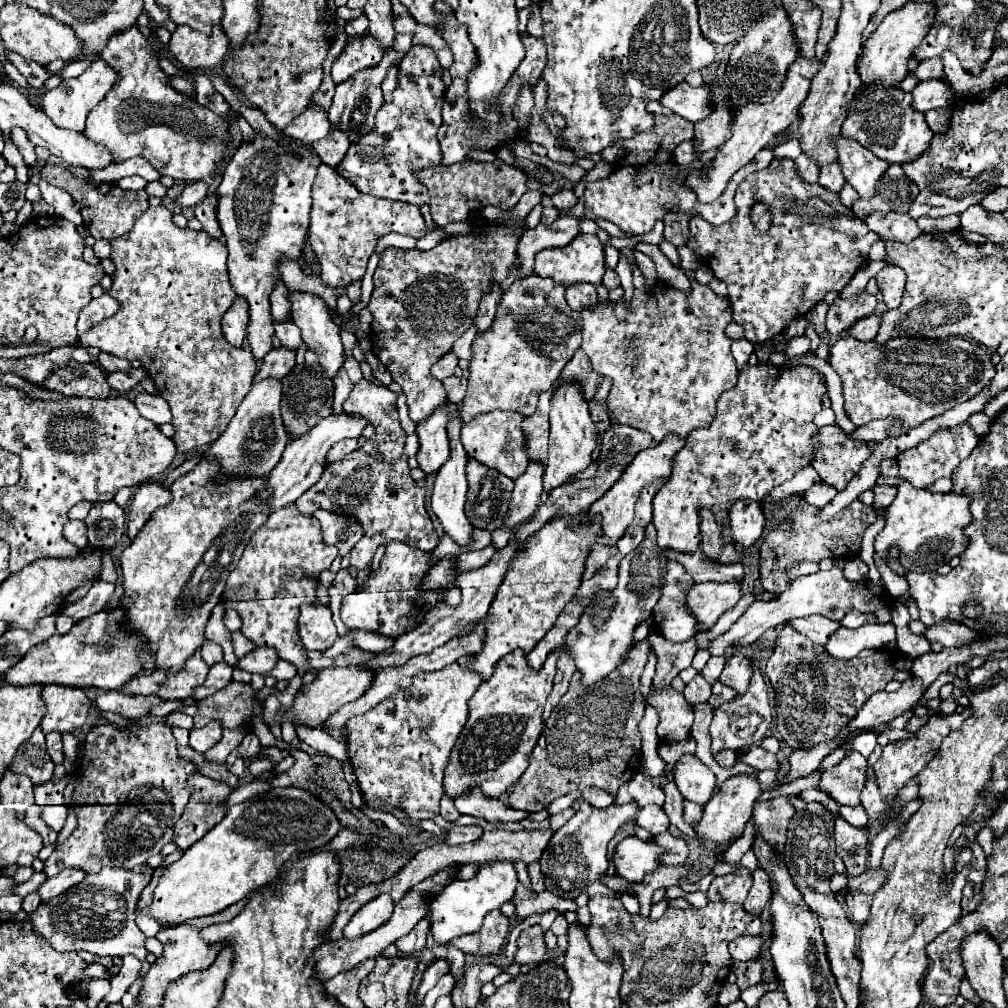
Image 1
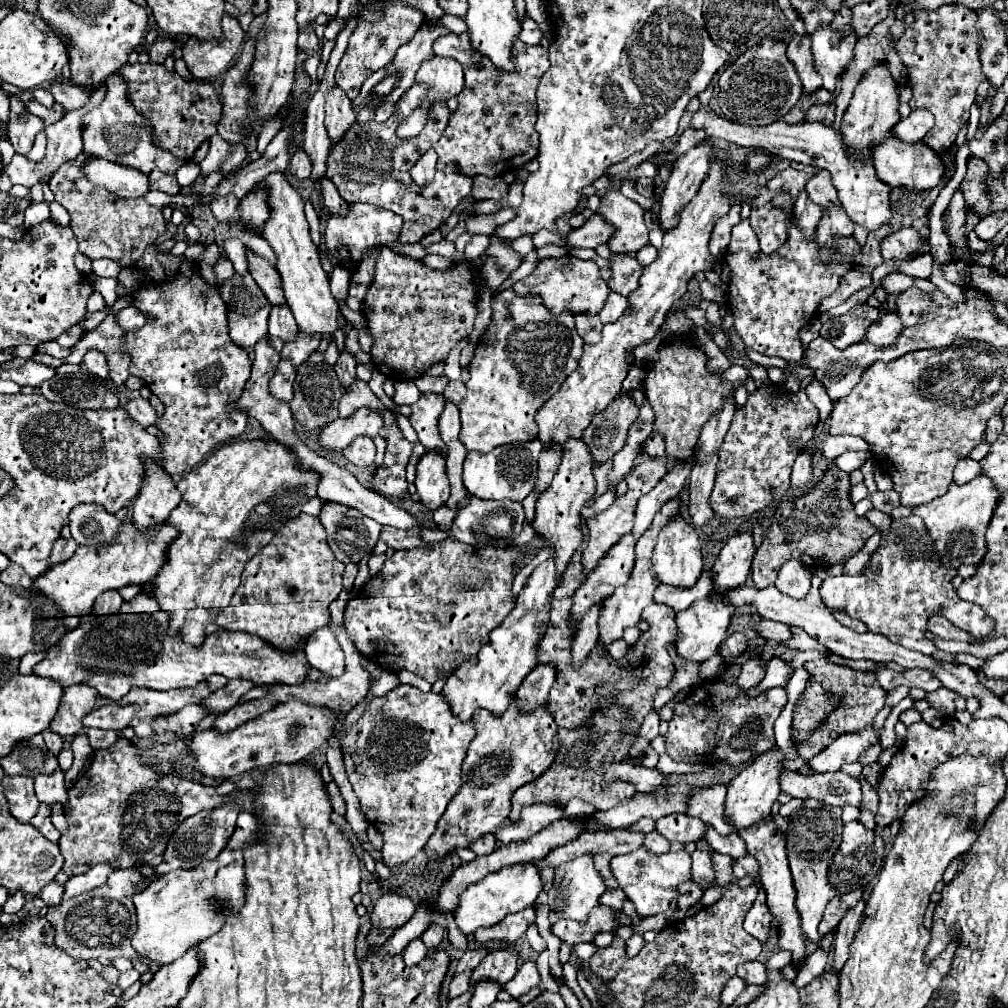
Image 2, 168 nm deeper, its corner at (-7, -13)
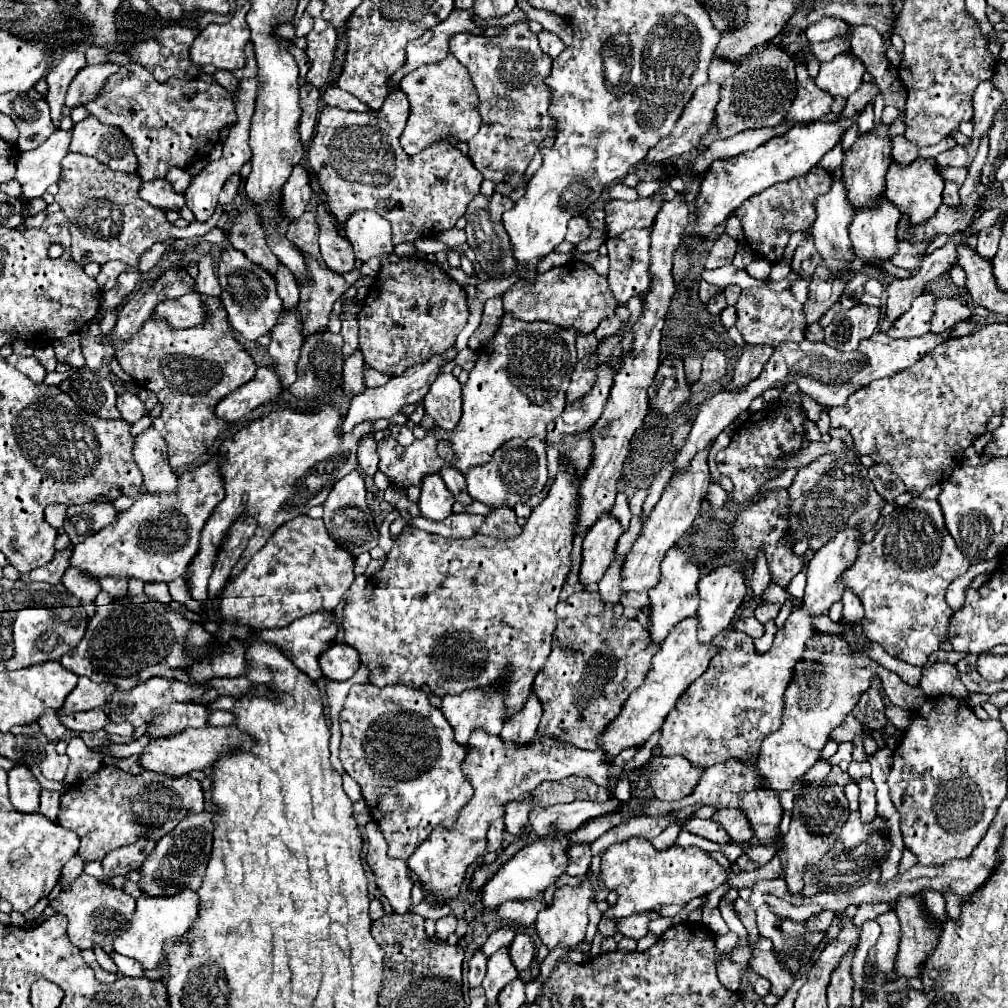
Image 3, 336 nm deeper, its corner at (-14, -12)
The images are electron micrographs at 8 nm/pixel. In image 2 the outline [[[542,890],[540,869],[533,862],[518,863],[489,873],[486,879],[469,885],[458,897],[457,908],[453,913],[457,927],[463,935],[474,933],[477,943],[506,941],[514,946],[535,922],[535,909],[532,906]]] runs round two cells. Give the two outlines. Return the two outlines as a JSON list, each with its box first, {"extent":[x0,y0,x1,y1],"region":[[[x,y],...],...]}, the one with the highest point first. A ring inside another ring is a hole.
[{"extent":[453,862,541,935],"region":[[[533,862],[504,867],[500,871],[489,873],[486,879],[469,885],[465,892],[459,895],[457,908],[453,913],[455,923],[463,935],[475,934],[475,931],[479,929],[493,927],[507,915],[524,911],[526,907],[532,907],[541,890],[540,869],[535,867]]]},{"extent":[475,907,535,946],"region":[[[526,907],[524,911],[519,911],[516,914],[510,914],[493,927],[487,929],[479,929],[475,931],[475,941],[477,943],[486,944],[490,941],[506,941],[514,946],[528,931],[529,926],[535,922],[534,907]]]}]

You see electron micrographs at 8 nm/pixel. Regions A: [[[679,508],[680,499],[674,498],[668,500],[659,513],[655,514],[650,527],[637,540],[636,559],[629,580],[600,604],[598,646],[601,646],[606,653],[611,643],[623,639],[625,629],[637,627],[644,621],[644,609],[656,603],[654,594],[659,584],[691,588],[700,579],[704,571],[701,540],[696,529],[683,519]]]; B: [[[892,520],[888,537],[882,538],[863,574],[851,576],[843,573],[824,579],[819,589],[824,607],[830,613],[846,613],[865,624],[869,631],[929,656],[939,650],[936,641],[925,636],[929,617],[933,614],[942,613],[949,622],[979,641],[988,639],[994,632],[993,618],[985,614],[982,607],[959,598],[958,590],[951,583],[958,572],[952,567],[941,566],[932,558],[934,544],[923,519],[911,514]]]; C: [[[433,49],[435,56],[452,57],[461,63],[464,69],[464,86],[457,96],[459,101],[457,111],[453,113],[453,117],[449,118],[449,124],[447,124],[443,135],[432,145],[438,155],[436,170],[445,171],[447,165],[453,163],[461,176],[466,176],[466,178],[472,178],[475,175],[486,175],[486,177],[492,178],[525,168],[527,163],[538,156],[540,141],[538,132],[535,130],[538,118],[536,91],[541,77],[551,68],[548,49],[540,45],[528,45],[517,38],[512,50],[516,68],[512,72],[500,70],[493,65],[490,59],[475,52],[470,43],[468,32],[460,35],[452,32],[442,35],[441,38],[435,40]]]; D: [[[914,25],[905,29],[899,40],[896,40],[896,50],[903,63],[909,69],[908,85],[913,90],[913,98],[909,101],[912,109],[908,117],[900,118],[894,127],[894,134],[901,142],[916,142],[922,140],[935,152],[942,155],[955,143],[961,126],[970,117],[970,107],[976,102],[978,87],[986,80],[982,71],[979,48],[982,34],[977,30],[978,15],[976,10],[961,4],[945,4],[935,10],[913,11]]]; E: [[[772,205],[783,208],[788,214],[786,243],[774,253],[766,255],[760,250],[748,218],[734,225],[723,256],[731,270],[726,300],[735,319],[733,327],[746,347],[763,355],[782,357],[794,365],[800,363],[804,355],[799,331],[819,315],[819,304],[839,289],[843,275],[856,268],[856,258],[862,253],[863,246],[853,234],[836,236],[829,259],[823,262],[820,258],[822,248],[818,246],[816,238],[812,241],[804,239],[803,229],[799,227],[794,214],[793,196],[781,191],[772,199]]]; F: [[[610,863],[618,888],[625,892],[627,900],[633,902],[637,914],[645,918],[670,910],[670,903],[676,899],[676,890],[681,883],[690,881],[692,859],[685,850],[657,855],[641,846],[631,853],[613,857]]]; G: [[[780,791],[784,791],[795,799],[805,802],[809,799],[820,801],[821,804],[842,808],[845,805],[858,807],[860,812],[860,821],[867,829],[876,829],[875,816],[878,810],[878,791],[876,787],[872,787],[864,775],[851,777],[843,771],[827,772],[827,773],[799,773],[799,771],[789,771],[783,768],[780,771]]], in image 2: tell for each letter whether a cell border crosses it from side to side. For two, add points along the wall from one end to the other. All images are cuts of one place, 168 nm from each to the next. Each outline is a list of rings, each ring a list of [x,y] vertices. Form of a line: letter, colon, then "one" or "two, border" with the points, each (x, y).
A: two, border (679, 514), (675, 514), (662, 527), (651, 553), (653, 572), (660, 583)
B: one
C: one
D: two, border (912, 110), (921, 107), (927, 109), (933, 115), (934, 122), (922, 140)
E: one
F: one
G: two, border (860, 778), (861, 793), (860, 807)

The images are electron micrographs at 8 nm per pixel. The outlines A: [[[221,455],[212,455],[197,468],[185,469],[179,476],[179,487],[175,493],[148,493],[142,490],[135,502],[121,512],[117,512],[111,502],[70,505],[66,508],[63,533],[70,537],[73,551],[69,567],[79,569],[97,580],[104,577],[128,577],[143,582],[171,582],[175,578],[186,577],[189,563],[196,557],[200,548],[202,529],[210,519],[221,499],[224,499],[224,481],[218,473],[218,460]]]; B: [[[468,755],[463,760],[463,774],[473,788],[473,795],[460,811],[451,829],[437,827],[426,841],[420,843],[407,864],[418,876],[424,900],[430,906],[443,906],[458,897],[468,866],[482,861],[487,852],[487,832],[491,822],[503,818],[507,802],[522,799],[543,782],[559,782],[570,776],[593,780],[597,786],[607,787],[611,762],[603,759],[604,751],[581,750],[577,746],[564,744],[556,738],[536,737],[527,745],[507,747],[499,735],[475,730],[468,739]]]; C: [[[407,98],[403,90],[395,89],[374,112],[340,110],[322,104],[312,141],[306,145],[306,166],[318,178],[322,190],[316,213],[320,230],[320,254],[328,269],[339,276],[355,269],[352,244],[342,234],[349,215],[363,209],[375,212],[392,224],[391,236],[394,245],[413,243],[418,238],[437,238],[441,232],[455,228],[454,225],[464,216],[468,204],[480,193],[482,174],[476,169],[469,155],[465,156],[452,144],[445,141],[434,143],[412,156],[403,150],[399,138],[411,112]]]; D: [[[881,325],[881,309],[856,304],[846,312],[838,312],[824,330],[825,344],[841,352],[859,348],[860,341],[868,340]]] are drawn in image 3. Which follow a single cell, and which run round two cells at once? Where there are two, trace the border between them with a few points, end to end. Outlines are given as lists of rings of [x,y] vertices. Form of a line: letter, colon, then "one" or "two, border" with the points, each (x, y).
A: two, border (116, 511), (115, 520), (112, 523), (86, 537), (80, 543), (72, 545)
B: one
C: two, border (320, 202), (325, 205), (334, 224), (342, 232)
D: one

